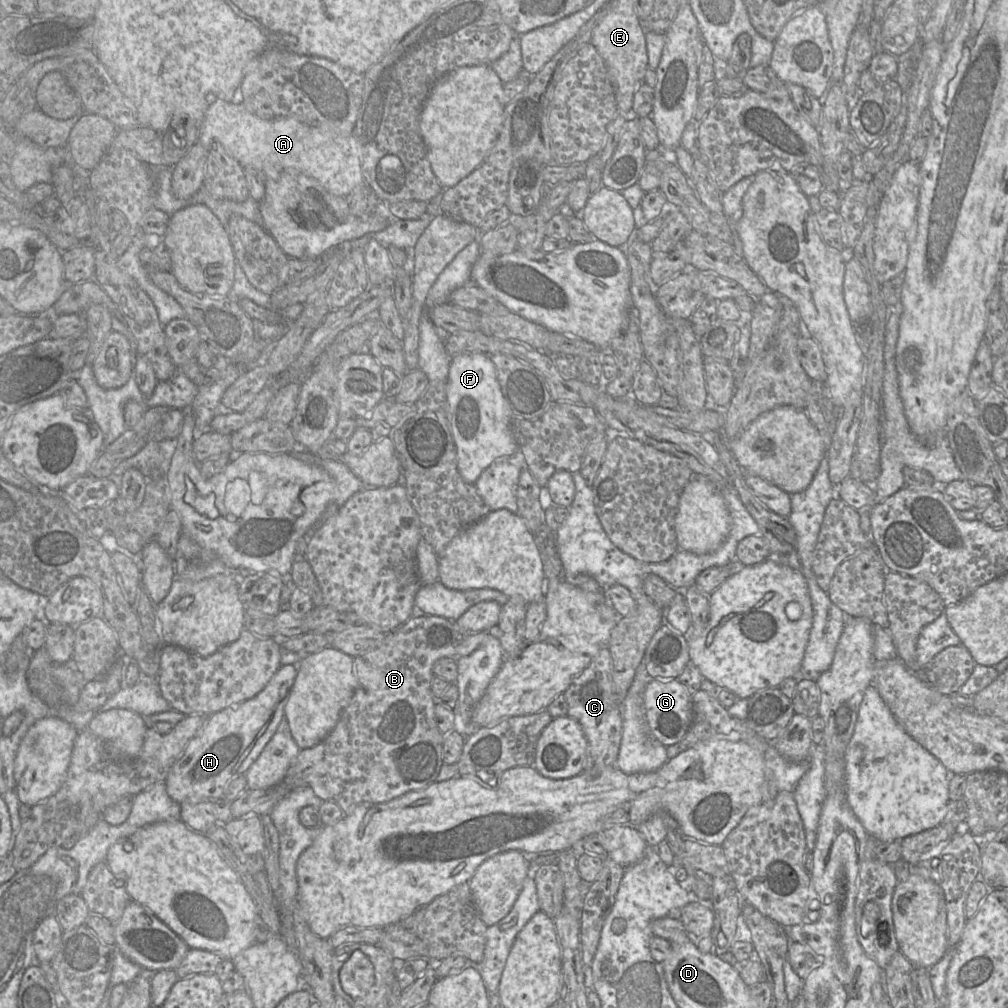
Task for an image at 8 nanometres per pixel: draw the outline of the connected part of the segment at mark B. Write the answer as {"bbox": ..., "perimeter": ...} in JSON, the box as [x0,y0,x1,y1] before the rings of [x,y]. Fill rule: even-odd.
{"bbox":[231,613,488,819],"perimeter":[[[415,613],[408,621],[402,624],[396,630],[388,633],[384,641],[376,648],[371,651],[354,657],[354,667],[357,679],[357,688],[355,693],[350,700],[348,706],[343,711],[338,723],[334,729],[317,745],[300,750],[298,756],[293,763],[293,765],[288,770],[284,779],[277,785],[272,786],[267,789],[246,789],[242,794],[240,794],[235,800],[231,802],[231,815],[233,819],[244,818],[250,815],[269,815],[275,806],[283,800],[292,791],[301,788],[309,787],[313,792],[321,798],[323,801],[332,801],[340,806],[345,815],[351,814],[354,809],[364,803],[385,803],[394,798],[402,796],[411,791],[417,791],[426,788],[435,782],[441,767],[443,766],[443,743],[444,735],[440,732],[437,726],[435,718],[435,705],[437,703],[436,699],[433,697],[431,692],[431,682],[434,678],[433,666],[434,664],[442,659],[449,658],[453,660],[458,660],[461,657],[471,654],[476,650],[480,644],[484,641],[488,634],[488,631],[481,632],[468,632],[460,629],[455,622],[449,621],[446,618],[432,615],[424,615],[422,613]]]}

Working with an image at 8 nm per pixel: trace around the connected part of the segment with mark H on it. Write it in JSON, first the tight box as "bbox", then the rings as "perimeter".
{"bbox":[164,665,297,804],"perimeter":[[[297,665],[281,666],[256,696],[208,716],[164,781],[167,794],[173,801],[181,804],[184,801],[222,798],[227,784],[245,774],[275,734],[284,717],[284,708],[297,672]]]}

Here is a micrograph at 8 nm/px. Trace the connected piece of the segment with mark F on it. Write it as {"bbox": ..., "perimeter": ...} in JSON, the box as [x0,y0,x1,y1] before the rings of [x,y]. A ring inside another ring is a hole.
{"bbox":[446,352,519,484],"perimeter":[[[481,352],[461,353],[452,357],[446,384],[447,416],[456,446],[458,471],[463,480],[475,484],[480,474],[494,461],[519,451],[512,429],[511,408],[497,380],[496,368],[490,355]]]}

